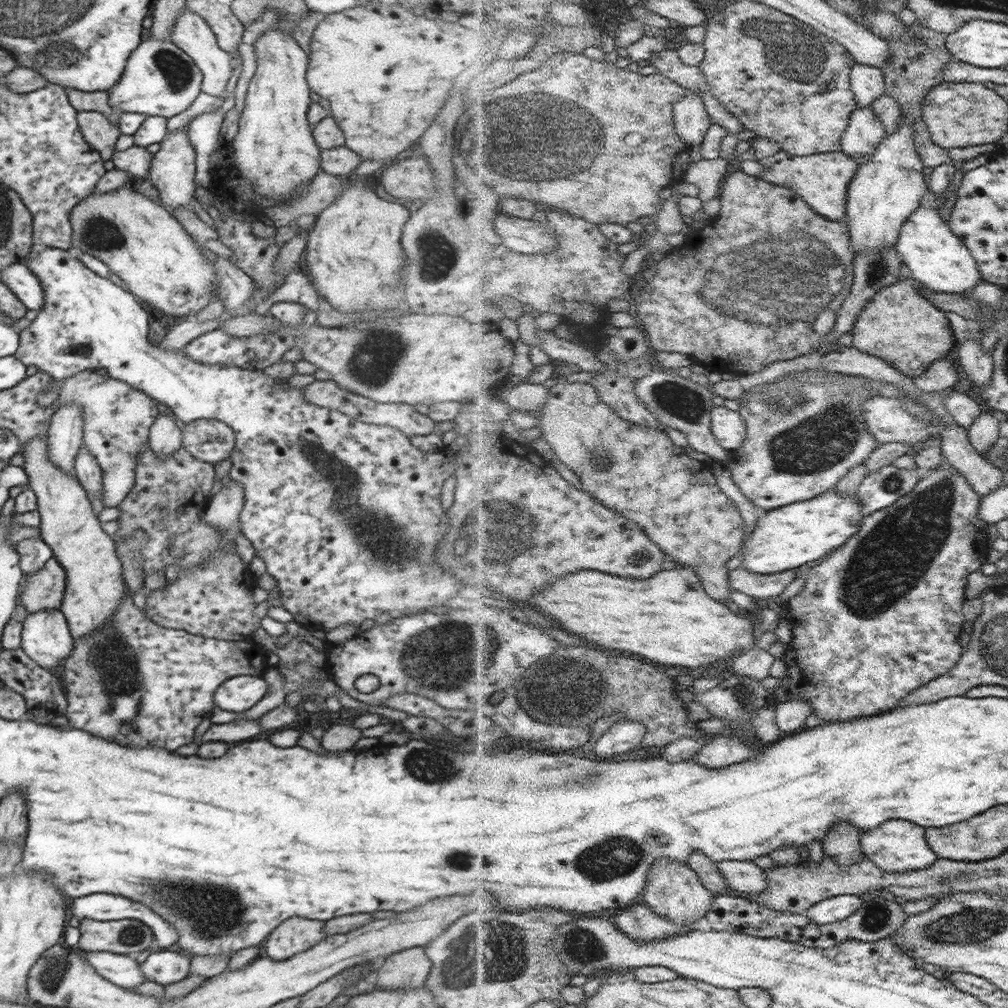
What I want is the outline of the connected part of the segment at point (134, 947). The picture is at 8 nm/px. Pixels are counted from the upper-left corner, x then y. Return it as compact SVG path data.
M84 918L78 928L80 936L76 949L82 951L133 956L148 949L154 940L152 929L134 919L101 921Z

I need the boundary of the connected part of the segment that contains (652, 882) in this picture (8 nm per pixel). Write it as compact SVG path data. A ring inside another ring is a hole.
M664 857L652 867L643 901L663 917L685 925L704 918L712 910L712 904L716 898L714 892L705 885L702 877L690 864Z

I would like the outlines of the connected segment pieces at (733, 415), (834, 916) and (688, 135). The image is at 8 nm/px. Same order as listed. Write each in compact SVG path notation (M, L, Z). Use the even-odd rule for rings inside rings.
M717 402L713 410L713 431L720 444L731 452L742 448L749 438L749 426L744 415Z
M844 894L823 900L813 906L807 913L818 924L832 924L839 920L849 919L865 906L865 897Z
M690 91L675 104L678 132L691 146L700 146L712 128L712 117L705 98L697 91Z

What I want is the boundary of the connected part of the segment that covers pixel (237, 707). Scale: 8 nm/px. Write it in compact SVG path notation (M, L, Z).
M233 676L214 691L214 705L228 712L244 713L258 704L268 690L269 685L262 676Z

